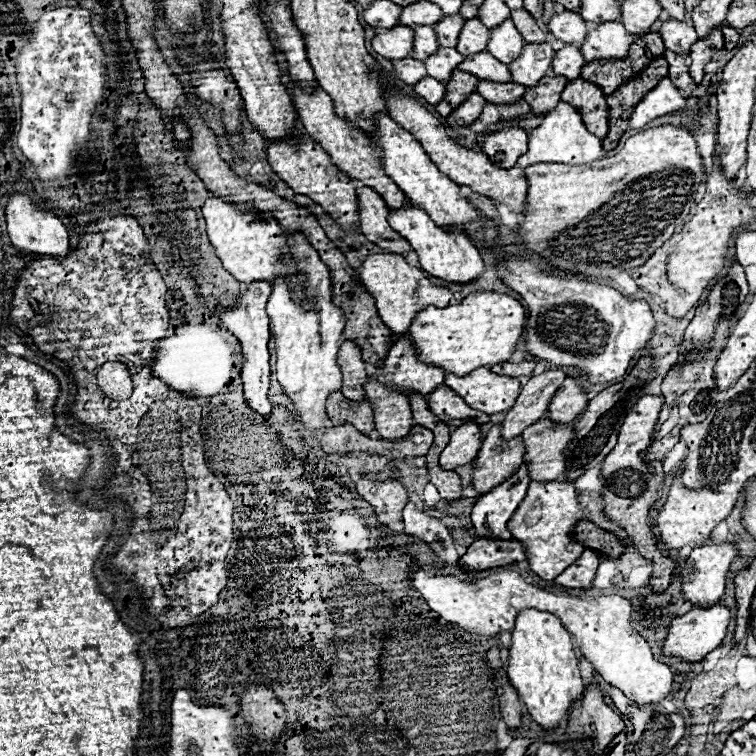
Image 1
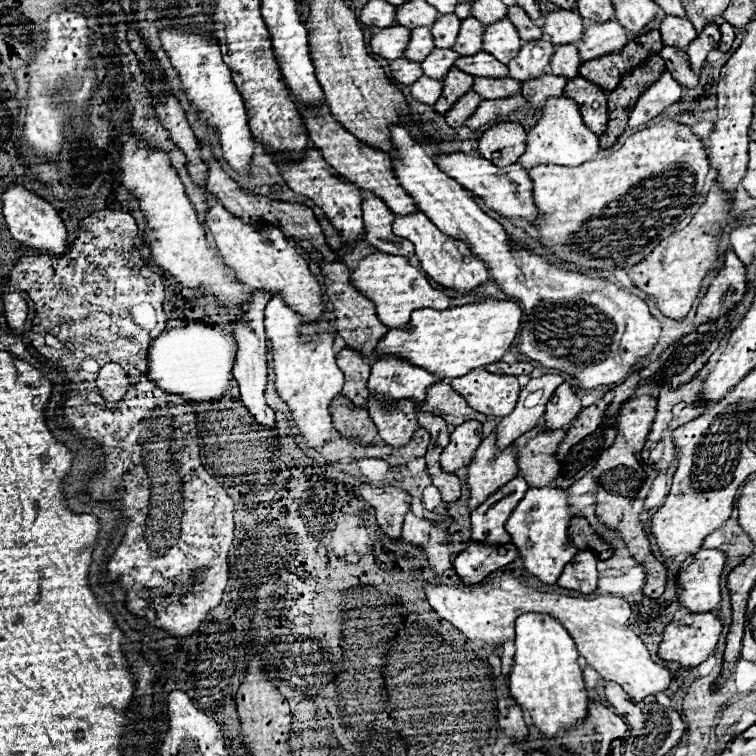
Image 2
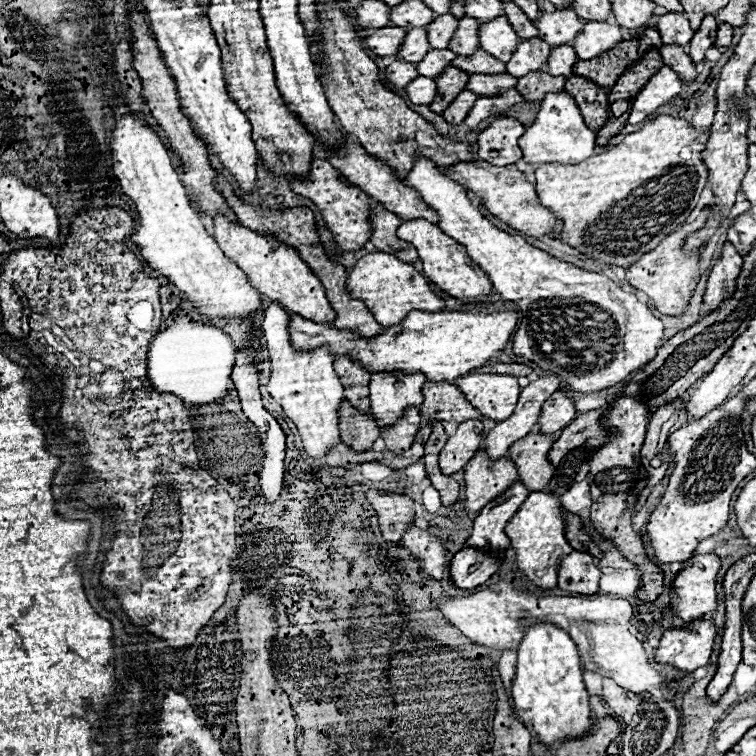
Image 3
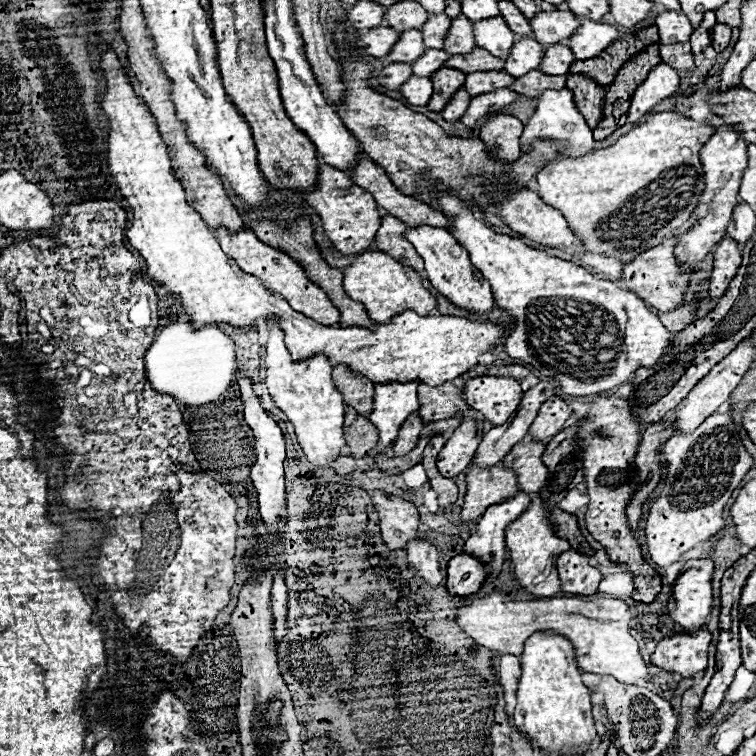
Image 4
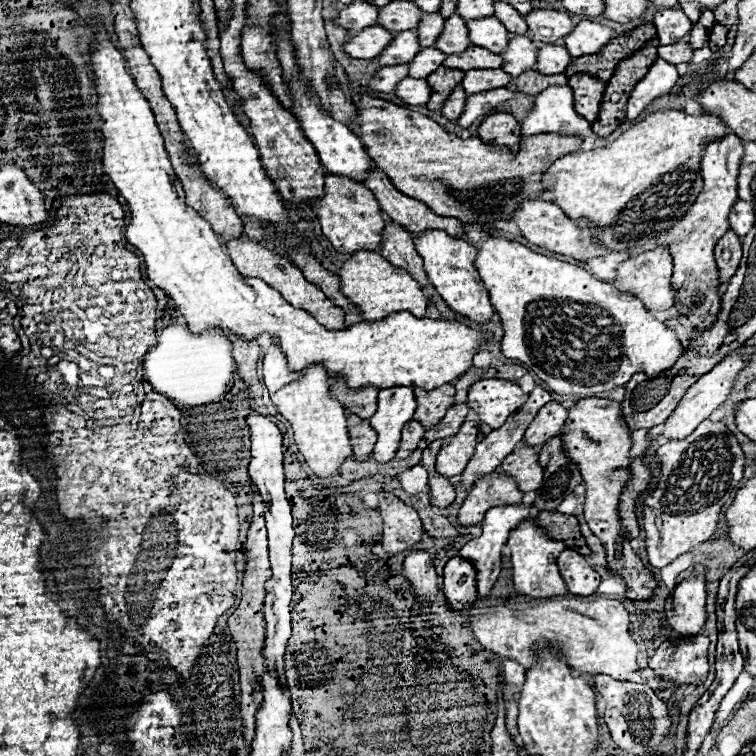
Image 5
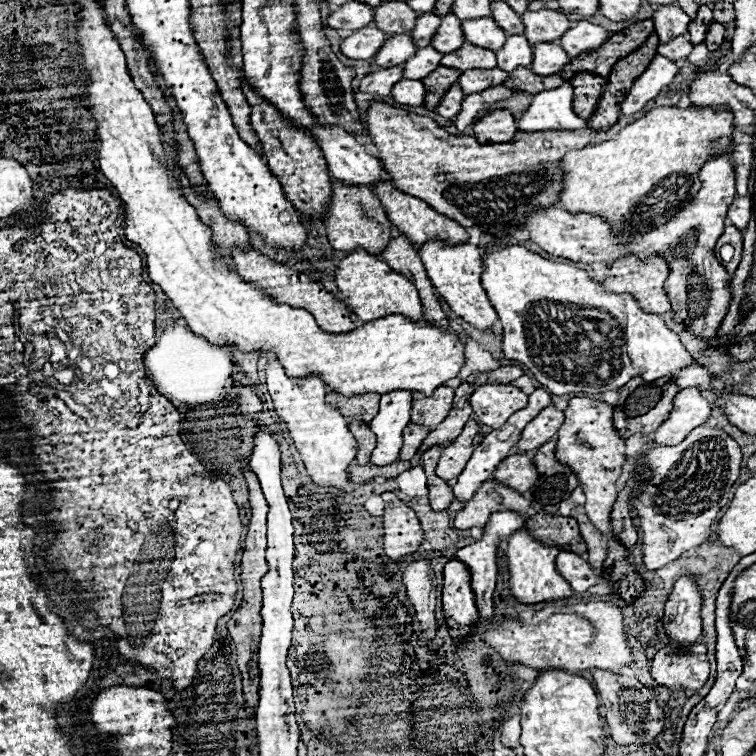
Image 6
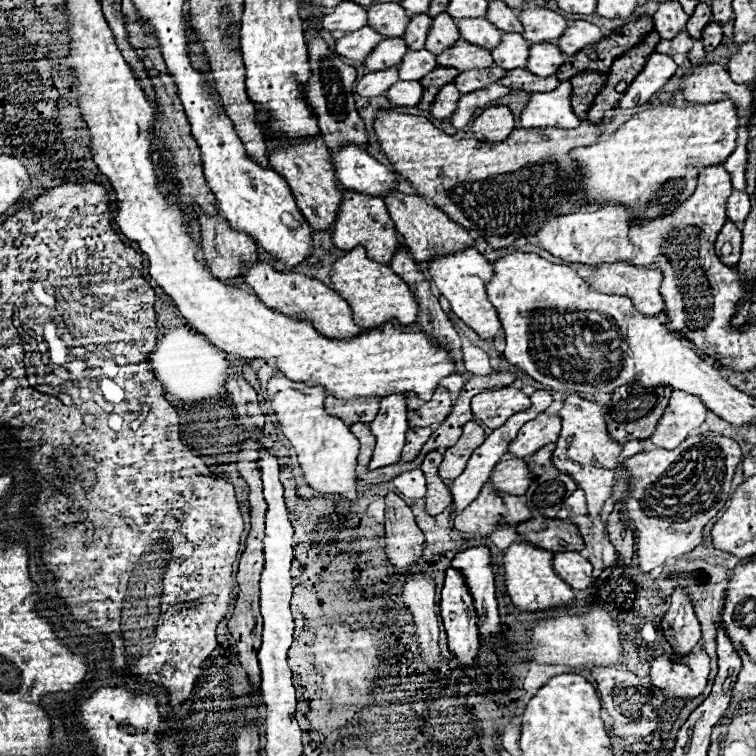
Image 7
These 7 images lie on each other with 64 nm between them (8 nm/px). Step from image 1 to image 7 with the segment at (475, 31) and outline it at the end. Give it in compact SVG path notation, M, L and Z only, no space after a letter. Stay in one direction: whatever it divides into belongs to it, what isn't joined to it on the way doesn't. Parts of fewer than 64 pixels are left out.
M442 12L440 16L432 18L432 26L430 26L430 32L426 38L426 48L430 52L440 54L442 50L454 46L458 40L460 40L460 34L458 34L458 28L456 28L452 16Z

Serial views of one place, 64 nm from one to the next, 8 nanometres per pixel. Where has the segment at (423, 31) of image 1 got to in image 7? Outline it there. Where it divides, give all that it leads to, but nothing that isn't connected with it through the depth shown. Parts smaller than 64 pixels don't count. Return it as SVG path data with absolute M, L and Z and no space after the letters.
M386 38L370 52L370 56L364 60L364 66L372 72L388 70L392 66L398 66L406 52L408 52L408 46L402 38Z

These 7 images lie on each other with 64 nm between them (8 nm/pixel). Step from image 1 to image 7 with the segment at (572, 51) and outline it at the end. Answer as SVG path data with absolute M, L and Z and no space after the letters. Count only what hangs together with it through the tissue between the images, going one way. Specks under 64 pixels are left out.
M532 44L532 56L528 56L526 70L540 76L548 78L558 72L558 68L564 64L566 56L554 46L554 44Z

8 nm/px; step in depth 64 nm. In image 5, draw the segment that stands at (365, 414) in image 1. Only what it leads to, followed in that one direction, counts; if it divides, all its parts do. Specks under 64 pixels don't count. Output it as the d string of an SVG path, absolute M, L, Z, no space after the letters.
M354 414L348 416L348 434L354 450L356 460L368 460L372 456L374 444L376 444L376 432L368 424L368 420L362 420Z

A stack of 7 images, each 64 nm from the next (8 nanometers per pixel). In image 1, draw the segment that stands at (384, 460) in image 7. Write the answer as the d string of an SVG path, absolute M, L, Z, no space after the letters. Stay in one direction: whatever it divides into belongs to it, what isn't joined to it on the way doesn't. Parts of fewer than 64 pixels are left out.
M398 340L388 356L384 358L384 364L376 366L376 372L372 378L386 388L408 394L430 394L436 386L444 382L446 372L428 364L422 364L420 360L414 358L414 346L410 340Z

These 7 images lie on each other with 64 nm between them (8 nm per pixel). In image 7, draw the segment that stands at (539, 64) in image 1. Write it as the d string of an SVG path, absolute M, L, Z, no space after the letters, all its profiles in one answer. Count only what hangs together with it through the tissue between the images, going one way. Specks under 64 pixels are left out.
M506 32L500 38L500 44L490 52L492 52L494 64L504 70L524 68L528 60L528 42L516 32Z

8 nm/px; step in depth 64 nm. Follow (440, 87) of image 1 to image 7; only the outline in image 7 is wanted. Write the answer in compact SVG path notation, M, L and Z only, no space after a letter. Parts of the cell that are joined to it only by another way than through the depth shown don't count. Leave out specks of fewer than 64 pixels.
M398 80L396 84L392 84L392 88L388 88L386 96L396 106L416 106L422 98L422 92L424 92L424 88L420 82Z

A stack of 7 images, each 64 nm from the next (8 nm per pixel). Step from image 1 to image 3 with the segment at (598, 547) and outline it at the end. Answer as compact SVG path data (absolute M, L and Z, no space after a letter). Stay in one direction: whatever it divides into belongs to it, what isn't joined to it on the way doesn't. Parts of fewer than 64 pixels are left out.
M564 512L564 534L570 542L570 546L574 550L580 550L580 552L588 552L596 558L600 558L600 550L598 546L588 538L588 534L584 532L582 528L582 520L578 514L572 514L572 512Z

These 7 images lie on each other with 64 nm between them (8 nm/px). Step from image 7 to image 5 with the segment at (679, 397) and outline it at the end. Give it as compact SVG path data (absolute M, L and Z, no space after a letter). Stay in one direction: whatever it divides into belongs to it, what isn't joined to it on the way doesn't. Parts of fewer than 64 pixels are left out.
M734 354L724 358L720 364L716 364L712 368L712 372L704 374L696 384L692 384L692 388L688 388L688 392L682 396L680 404L676 406L676 410L670 414L670 418L664 422L664 432L660 434L662 440L682 440L684 436L690 436L690 432L694 432L694 428L704 422L706 418L710 418L710 414L728 398L732 384L736 382L736 376L742 370L742 356Z

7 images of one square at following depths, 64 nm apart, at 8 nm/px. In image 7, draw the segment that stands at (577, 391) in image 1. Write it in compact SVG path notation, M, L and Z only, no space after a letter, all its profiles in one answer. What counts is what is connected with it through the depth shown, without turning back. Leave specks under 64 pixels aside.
M540 414L538 418L524 424L524 428L520 428L516 440L508 446L508 452L516 458L526 458L532 456L532 452L544 448L544 444L554 444L558 436L560 436L560 416Z

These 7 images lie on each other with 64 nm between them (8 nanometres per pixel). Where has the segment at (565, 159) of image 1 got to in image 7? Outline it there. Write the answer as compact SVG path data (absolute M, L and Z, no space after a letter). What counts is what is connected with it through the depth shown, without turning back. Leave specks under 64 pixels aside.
M560 82L560 86L552 92L534 92L530 102L520 112L520 128L576 128L580 126L580 118L570 108L570 82Z

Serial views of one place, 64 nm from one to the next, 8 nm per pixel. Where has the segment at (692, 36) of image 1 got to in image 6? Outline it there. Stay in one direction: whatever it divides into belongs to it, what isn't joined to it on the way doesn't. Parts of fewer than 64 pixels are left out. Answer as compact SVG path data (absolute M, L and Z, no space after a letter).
M678 4L660 6L654 12L652 20L654 20L656 34L660 36L660 42L670 42L676 36L682 36L688 30L688 24L692 22L688 18L688 14L684 14L684 10Z

